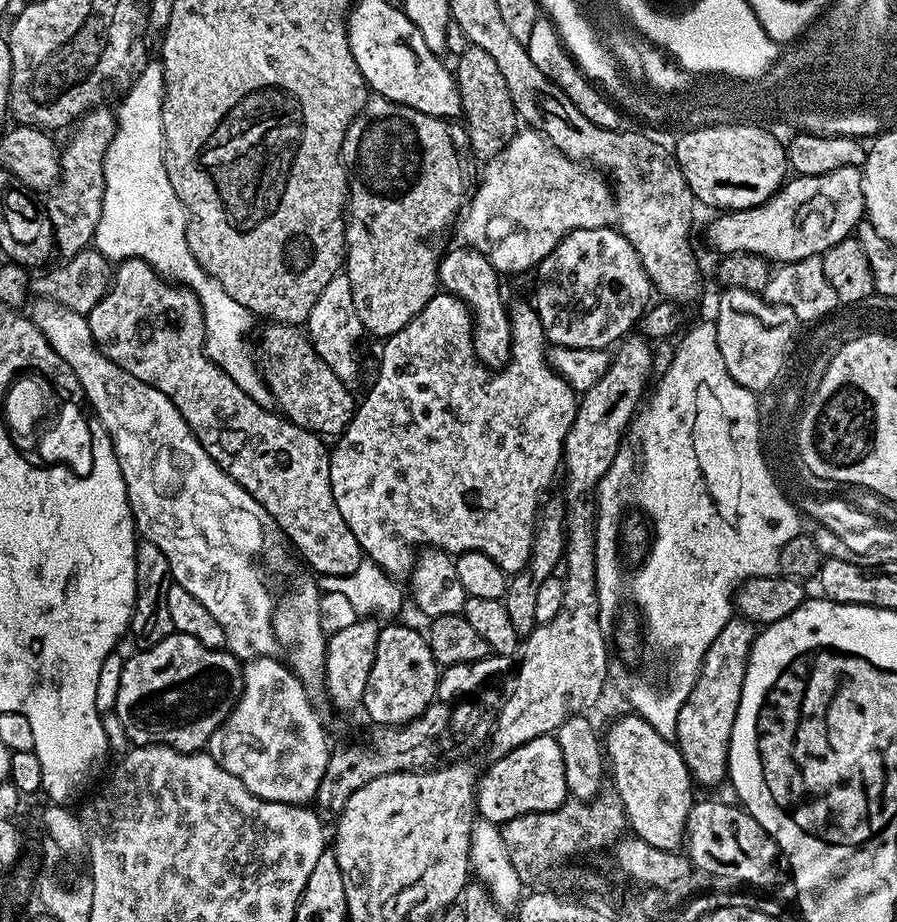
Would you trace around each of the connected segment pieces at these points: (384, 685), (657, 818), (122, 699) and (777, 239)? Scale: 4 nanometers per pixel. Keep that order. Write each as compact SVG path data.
M389 623L380 628L380 637L377 640L376 653L373 666L370 668L369 681L366 682L366 690L362 703L363 710L368 711L373 725L381 724L405 724L414 718L418 718L437 699L436 683L440 680L440 672L434 654L430 654L425 633L415 632L404 624Z
M627 714L621 720L616 720L608 728L608 736L603 737L602 743L606 753L607 763L610 765L610 780L616 783L615 795L619 796L624 813L628 819L628 828L637 837L645 840L652 847L659 850L675 852L685 843L684 831L688 825L688 815L694 803L692 788L694 781L688 772L686 762L682 758L680 749L669 737L658 734L648 720L635 714Z
M173 631L171 636L168 636L162 642L158 642L158 646L150 646L133 651L133 656L130 655L124 661L124 669L122 670L122 682L118 686L118 702L114 711L118 718L121 719L125 727L126 734L129 736L131 743L136 746L145 744L165 744L167 748L173 748L179 752L198 752L207 745L208 739L214 734L214 730L218 730L220 725L224 723L234 710L234 706L242 698L242 690L244 689L244 670L241 661L237 660L231 652L224 650L220 651L214 648L202 646L202 642L198 642L198 638L190 638L186 634L178 631Z
M859 167L832 170L822 176L793 175L780 191L770 196L766 202L753 208L721 211L717 215L720 217L708 228L708 244L724 256L733 256L739 252L758 254L762 259L777 265L793 264L811 256L820 256L830 250L830 246L849 239L855 233L857 224L865 219L863 179L864 174Z

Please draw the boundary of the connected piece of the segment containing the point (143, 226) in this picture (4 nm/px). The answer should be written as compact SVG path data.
M158 62L147 64L139 69L140 73L135 73L132 89L125 94L120 109L117 107L114 112L116 133L104 155L104 197L94 248L109 262L144 260L169 281L189 288L198 298L204 315L204 351L223 372L238 382L241 390L254 398L254 402L271 409L274 404L272 391L264 383L254 359L253 345L252 348L248 345L247 332L254 323L252 313L242 306L242 302L234 302L234 298L222 290L222 282L206 274L206 270L198 266L194 254L190 254L186 242L188 216L178 194L174 194L174 186L170 186L164 165L164 67Z

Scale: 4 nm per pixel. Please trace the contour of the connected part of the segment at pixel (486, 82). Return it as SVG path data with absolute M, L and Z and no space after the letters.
M471 46L461 56L455 57L454 75L462 98L462 120L468 129L473 157L487 162L500 154L518 131L516 107L510 98L510 89L506 87L506 78L502 78L498 62L494 62L486 50Z

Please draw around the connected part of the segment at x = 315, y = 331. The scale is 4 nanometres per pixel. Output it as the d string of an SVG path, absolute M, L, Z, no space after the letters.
M341 274L330 278L330 283L318 294L318 302L314 302L314 310L310 310L306 321L306 335L314 346L314 350L326 366L330 366L334 374L347 384L353 383L358 374L358 356L360 336L365 335L362 322L358 318L358 310L354 310L354 290L350 290L350 278Z

